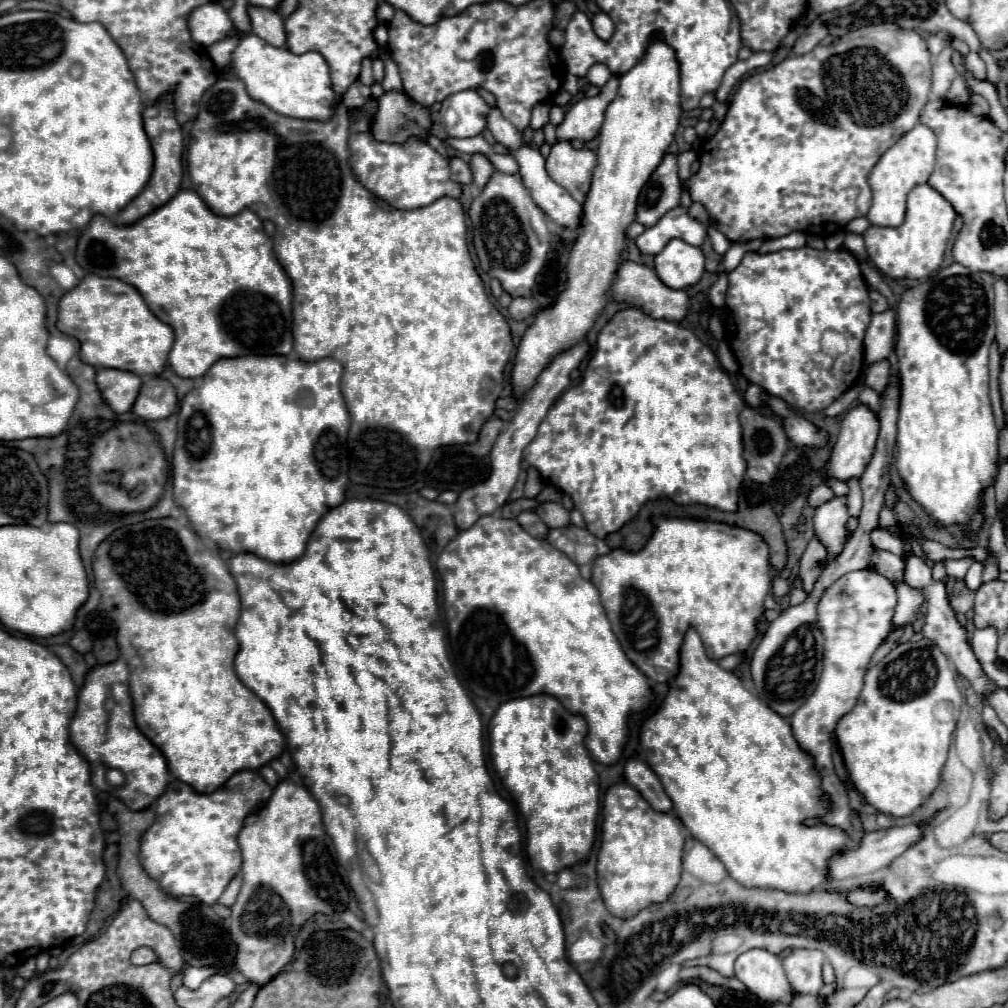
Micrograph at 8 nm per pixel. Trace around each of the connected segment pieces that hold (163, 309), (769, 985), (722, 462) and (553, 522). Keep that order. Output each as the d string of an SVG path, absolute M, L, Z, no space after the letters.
M181 189L173 199L133 225L115 225L105 215L93 215L77 243L77 263L99 277L119 277L133 285L151 313L173 327L175 343L167 363L179 377L201 377L219 357L289 355L291 339L291 281L273 255L261 219L245 209L231 217L215 215L193 189Z
M749 949L735 961L735 977L747 985L759 999L789 1003L793 989L781 967L781 959L765 949Z
M627 307L617 311L611 321L599 331L597 335L597 343L595 343L595 353L591 355L585 371L583 371L583 379L577 387L569 387L563 391L563 395L553 403L553 407L549 409L547 417L543 419L543 423L539 425L539 435L525 447L523 457L529 465L533 465L541 477L545 479L545 483L551 483L555 487L559 487L561 491L565 491L571 499L573 505L581 511L587 531L593 533L595 537L603 539L607 533L619 531L631 517L637 515L639 507L649 501L655 499L659 495L665 497L673 497L677 495L677 503L703 503L709 507L717 507L721 511L735 511L737 509L737 497L739 497L739 485L743 481L743 473L745 473L745 461L743 461L743 441L741 441L741 423L739 423L739 413L745 407L743 397L739 395L739 391L735 391L729 373L727 371L717 371L719 369L719 361L715 357L715 353L709 349L709 345L701 343L693 331L673 323L673 321L657 321L649 315L645 315L639 307Z
M541 503L535 513L545 521L549 529L569 525L569 511L561 503Z

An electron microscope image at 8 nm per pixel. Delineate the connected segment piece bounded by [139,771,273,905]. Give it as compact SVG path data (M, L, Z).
M239 771L223 787L205 795L193 791L187 783L171 781L165 793L155 801L155 823L141 837L141 865L151 879L155 879L167 893L175 897L197 897L205 905L215 905L227 883L241 867L241 853L237 845L237 833L243 827L243 819L261 803L271 797L271 787L263 781L257 771Z

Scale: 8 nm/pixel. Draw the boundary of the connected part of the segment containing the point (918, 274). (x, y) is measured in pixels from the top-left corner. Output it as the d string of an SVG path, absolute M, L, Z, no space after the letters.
M917 185L907 197L903 225L895 229L873 225L863 233L867 255L889 279L925 279L943 263L943 253L947 249L955 217L953 207L935 189L929 185Z

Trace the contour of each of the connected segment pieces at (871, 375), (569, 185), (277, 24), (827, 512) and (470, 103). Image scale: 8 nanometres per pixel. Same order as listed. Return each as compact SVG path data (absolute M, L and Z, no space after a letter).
M881 361L881 363L875 363L867 369L867 375L865 375L865 383L875 389L879 395L885 393L885 387L889 383L889 361Z
M569 141L553 143L551 153L547 157L549 177L557 185L565 187L579 203L583 203L587 197L595 165L597 165L595 151L587 147L575 149Z
M247 5L249 21L251 21L251 31L265 39L267 43L275 47L285 45L285 29L283 29L283 19L275 9L265 9L265 7L255 7Z
M835 497L815 509L815 517L813 517L815 537L827 549L829 559L837 559L845 543L851 539L847 521L849 521L849 513L847 513L845 497Z
M459 91L449 95L439 111L439 121L451 137L475 137L487 129L489 105L473 91Z

